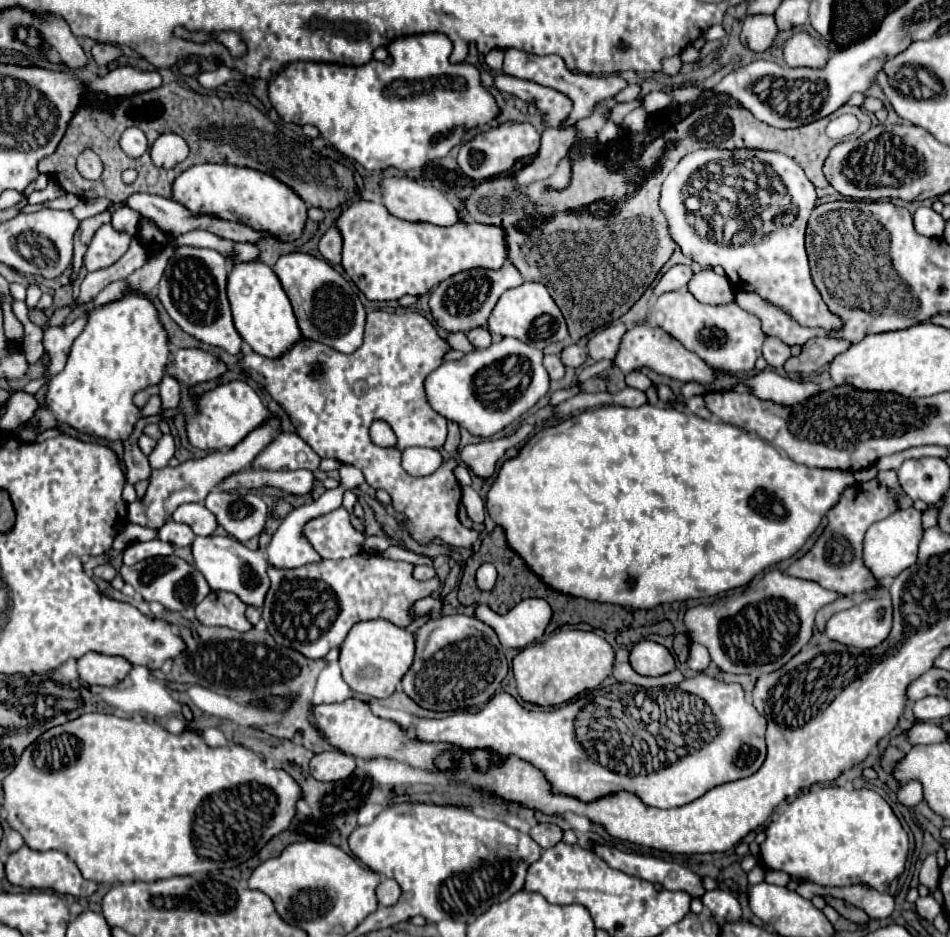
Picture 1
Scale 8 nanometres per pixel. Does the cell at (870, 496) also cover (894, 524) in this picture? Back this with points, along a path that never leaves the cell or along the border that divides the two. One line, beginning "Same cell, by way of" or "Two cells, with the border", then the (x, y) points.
Two cells, with the border (879, 581), (872, 576), (868, 567), (864, 566), (864, 536), (874, 522), (887, 518), (900, 508)

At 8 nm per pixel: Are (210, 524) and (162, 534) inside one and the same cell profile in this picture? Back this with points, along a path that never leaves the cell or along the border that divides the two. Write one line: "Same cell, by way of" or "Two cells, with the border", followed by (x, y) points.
Two cells, with the border (172, 519), (174, 522), (179, 522), (190, 526), (190, 528), (192, 528), (192, 532), (194, 532), (194, 534), (197, 537)

